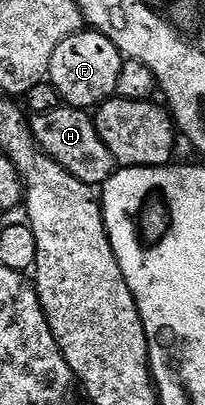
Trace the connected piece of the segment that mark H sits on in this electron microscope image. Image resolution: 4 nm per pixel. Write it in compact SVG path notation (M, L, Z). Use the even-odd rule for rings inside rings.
M59 105L56 111L47 111L36 119L32 118L30 124L31 134L35 136L40 151L44 151L50 159L55 159L82 183L88 183L91 187L99 189L115 174L117 164L113 153L109 153L105 141L101 141L94 118L86 110Z

